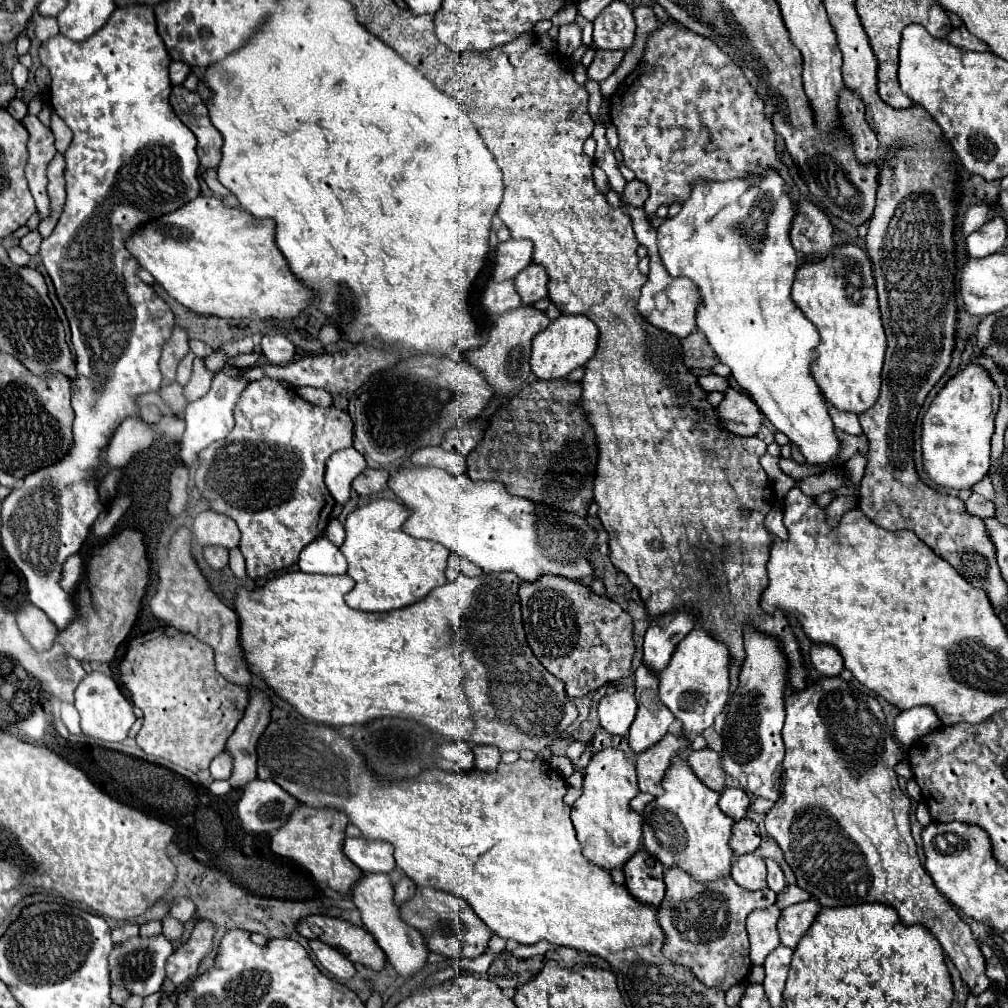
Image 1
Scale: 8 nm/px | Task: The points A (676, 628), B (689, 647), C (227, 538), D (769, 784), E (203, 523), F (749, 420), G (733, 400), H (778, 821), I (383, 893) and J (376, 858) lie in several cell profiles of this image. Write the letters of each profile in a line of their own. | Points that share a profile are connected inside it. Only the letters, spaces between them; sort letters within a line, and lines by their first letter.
A
B
C E
D
F G
H
I
J

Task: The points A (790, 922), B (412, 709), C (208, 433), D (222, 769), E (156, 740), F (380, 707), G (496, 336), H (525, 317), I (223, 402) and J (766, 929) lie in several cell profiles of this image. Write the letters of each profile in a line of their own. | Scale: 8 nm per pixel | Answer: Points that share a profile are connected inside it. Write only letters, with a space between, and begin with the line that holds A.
A
B F
C I
D
E
G H
J

